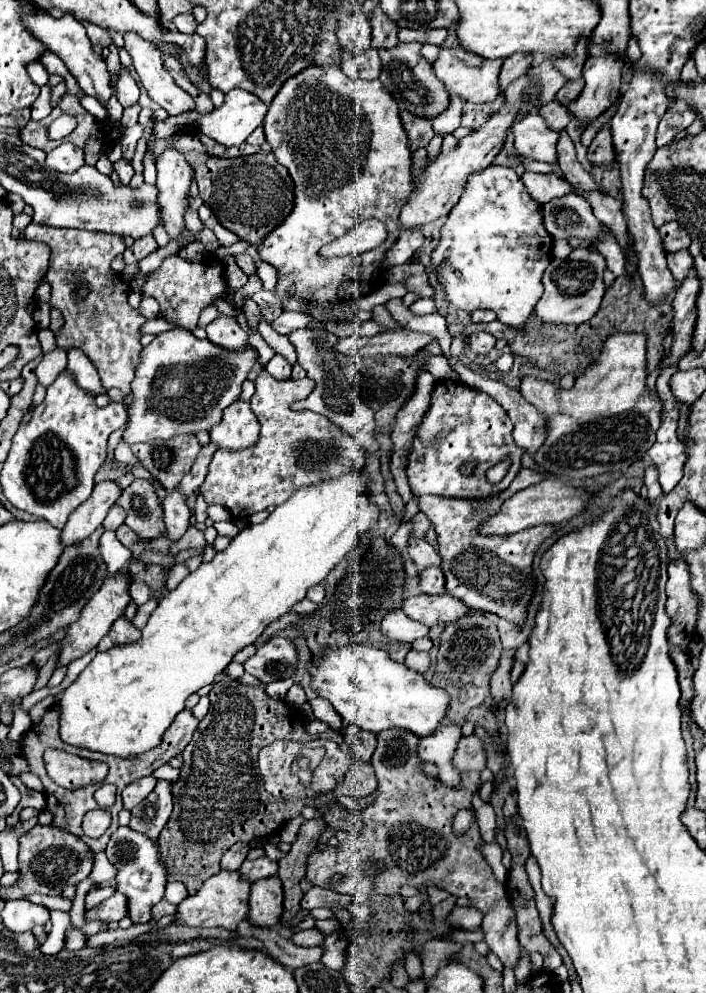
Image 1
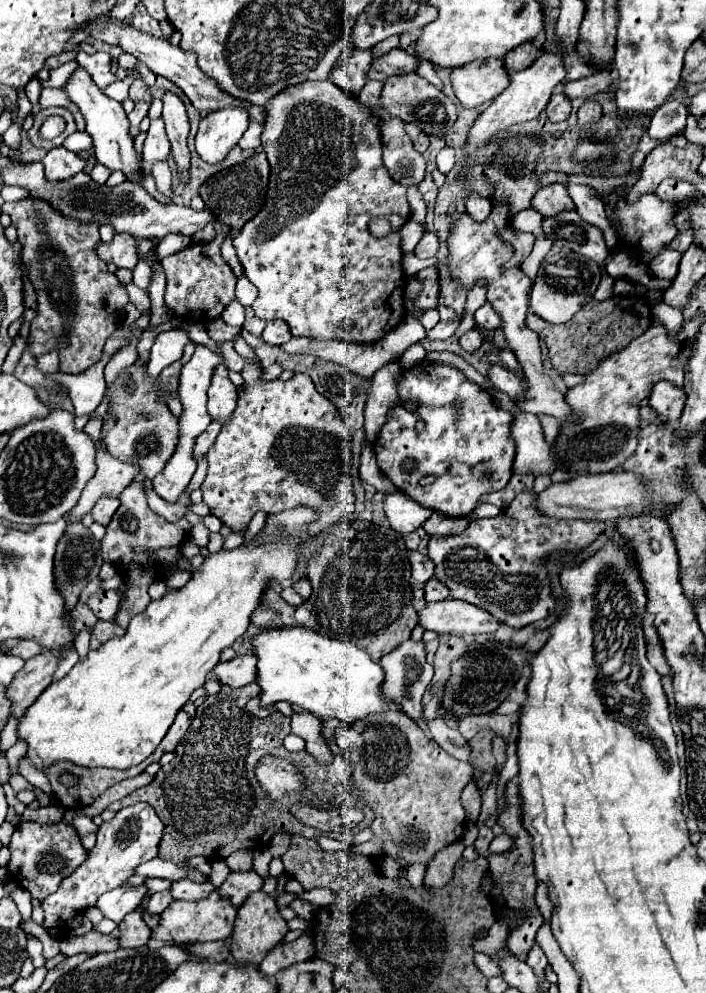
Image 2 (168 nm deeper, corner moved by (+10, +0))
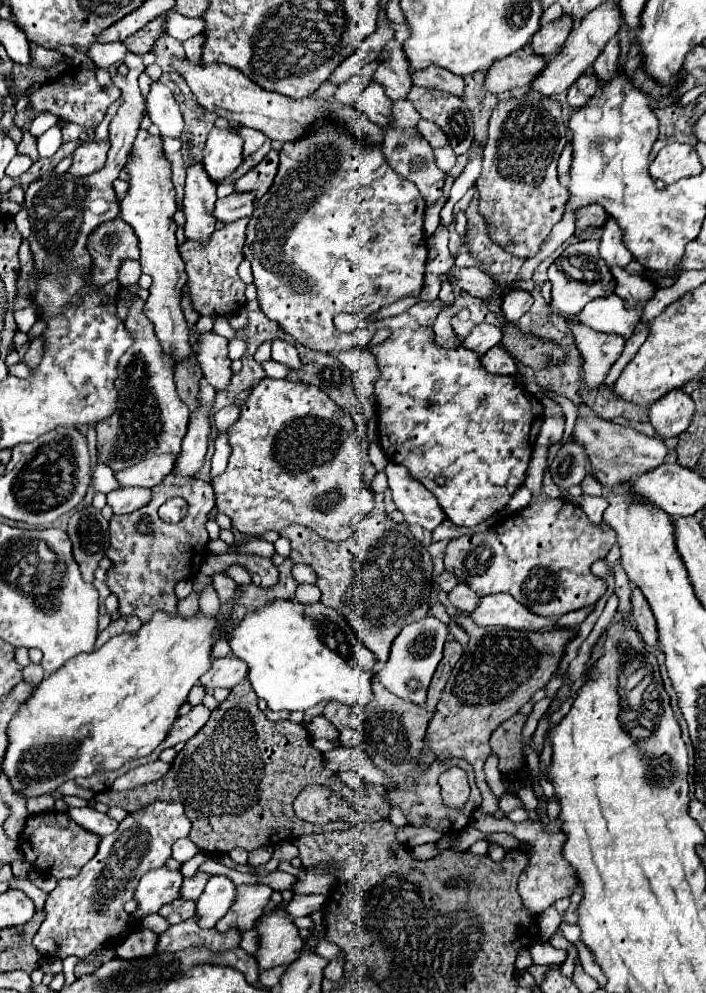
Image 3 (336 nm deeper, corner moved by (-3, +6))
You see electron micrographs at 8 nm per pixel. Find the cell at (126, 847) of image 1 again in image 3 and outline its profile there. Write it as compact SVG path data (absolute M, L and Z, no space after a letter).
M139 927L135 935L129 935L121 945L115 947L115 957L133 959L133 957L151 957L155 953L157 935L147 927Z

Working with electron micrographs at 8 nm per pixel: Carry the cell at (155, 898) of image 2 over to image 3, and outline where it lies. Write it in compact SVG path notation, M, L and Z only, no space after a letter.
M195 873L193 877L187 877L183 881L183 887L181 887L181 897L197 901L205 889L205 883L209 877L211 877L211 873Z

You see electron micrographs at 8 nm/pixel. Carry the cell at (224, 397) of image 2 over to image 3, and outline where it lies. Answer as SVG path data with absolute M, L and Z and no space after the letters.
M201 333L197 337L197 361L201 365L203 377L213 385L217 391L225 389L233 377L231 373L231 359L227 355L227 345L229 341L217 333Z

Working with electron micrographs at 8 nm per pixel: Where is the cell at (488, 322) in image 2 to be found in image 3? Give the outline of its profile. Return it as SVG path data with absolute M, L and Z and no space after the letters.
M509 291L509 293L505 293L503 303L501 303L505 319L509 319L513 323L519 321L529 311L531 305L533 305L533 297L527 291Z

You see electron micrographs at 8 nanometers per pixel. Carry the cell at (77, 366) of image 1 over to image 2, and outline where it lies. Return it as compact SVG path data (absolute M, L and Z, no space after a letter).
M54 349L54 351L51 351L48 355L40 357L40 359L38 359L38 363L40 363L40 369L42 369L42 371L46 371L46 373L52 373L52 375L60 373L58 349Z

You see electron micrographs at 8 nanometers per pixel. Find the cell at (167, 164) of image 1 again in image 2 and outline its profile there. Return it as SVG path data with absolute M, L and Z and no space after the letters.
M156 119L150 123L150 129L148 129L148 137L144 141L144 161L148 165L154 165L158 161L168 161L170 157L170 143L168 143L168 137L166 137L166 131L164 131L164 121L162 119Z

